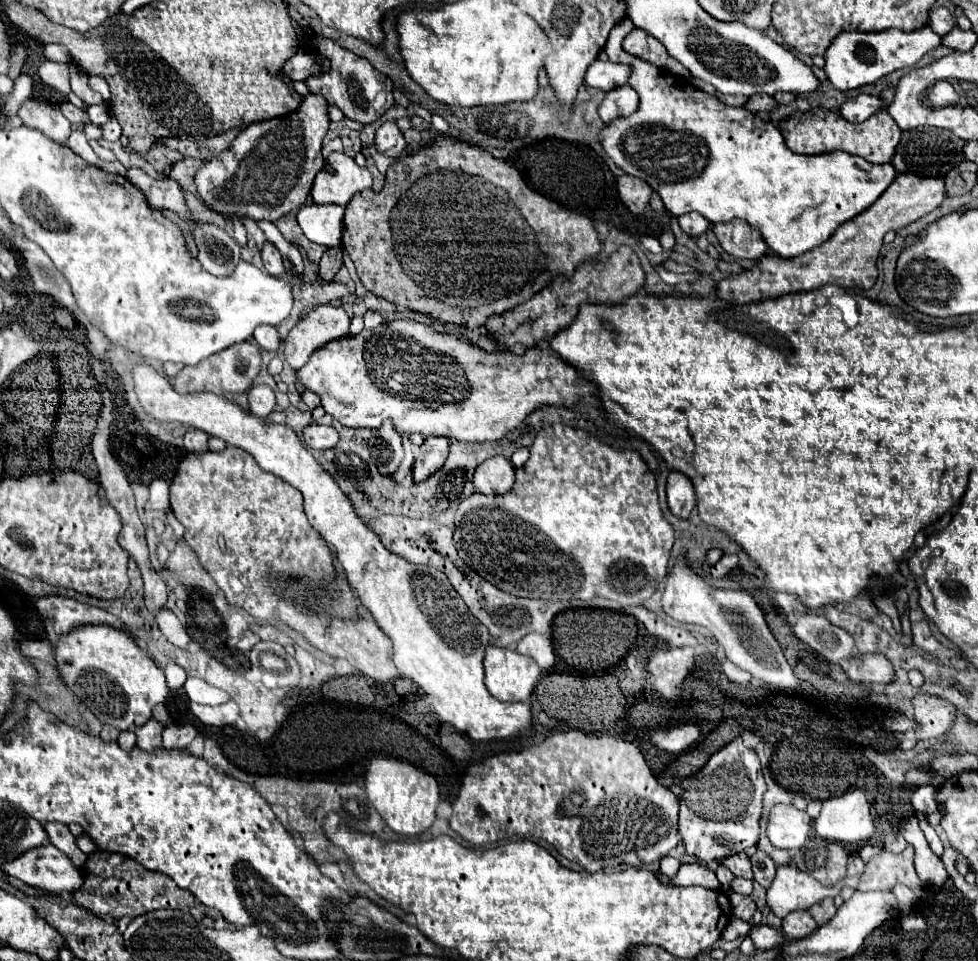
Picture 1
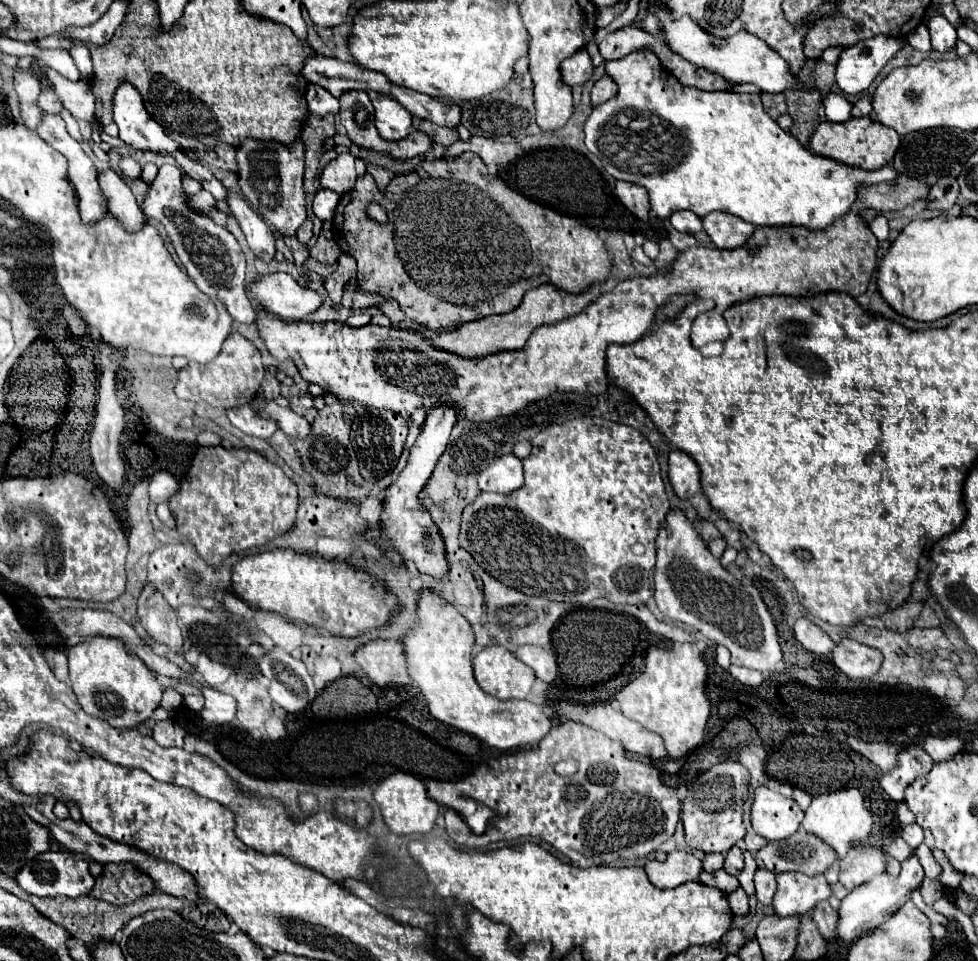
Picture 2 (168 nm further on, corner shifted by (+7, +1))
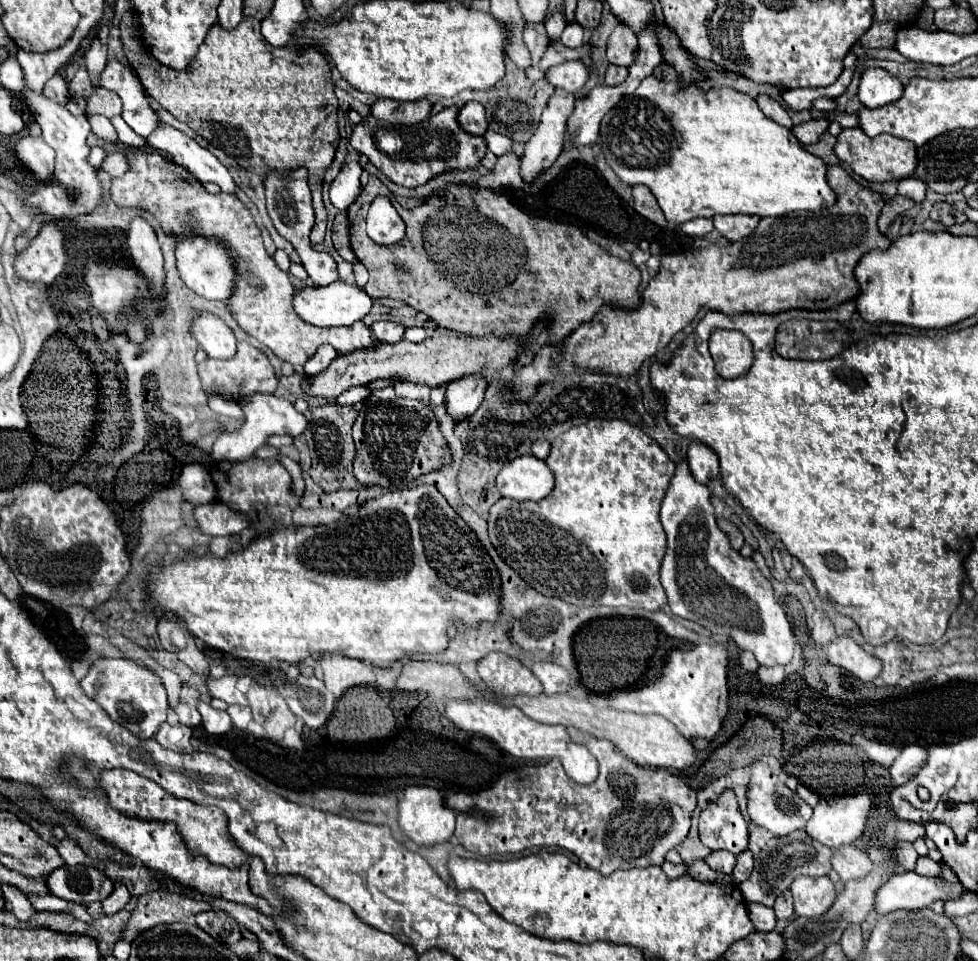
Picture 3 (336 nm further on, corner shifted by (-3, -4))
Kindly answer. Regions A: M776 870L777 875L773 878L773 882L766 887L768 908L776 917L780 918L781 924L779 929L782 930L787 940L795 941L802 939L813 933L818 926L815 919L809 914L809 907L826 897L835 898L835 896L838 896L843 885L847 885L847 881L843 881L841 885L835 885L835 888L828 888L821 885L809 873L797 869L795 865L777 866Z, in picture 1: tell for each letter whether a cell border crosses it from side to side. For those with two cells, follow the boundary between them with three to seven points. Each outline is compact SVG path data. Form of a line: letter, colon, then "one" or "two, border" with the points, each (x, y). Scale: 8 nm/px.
A: two, border (808, 910), (791, 910), (781, 920)

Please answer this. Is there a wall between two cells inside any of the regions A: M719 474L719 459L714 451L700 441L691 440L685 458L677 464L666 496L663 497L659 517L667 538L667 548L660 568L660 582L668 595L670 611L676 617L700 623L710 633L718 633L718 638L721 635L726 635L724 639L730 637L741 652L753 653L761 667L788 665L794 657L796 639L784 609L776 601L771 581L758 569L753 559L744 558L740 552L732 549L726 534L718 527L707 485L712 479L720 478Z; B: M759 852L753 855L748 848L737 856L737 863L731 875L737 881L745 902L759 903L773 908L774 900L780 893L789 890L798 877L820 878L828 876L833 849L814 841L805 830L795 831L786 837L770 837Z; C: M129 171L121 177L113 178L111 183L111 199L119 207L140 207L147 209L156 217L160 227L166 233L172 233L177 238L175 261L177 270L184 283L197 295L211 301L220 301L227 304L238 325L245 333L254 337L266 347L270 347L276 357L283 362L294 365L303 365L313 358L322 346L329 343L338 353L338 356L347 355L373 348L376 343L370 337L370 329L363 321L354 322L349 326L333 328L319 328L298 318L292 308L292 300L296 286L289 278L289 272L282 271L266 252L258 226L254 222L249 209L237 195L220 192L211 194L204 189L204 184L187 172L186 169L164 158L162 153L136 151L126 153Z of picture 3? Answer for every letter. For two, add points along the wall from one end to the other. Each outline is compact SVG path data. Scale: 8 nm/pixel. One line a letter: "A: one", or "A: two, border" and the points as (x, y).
A: two, border (685, 459), (691, 475), (698, 482), (706, 486)
B: two, border (754, 855), (752, 857), (750, 874), (738, 884)
C: two, border (177, 238), (199, 233), (218, 236), (226, 244), (236, 260), (238, 271), (228, 304)

